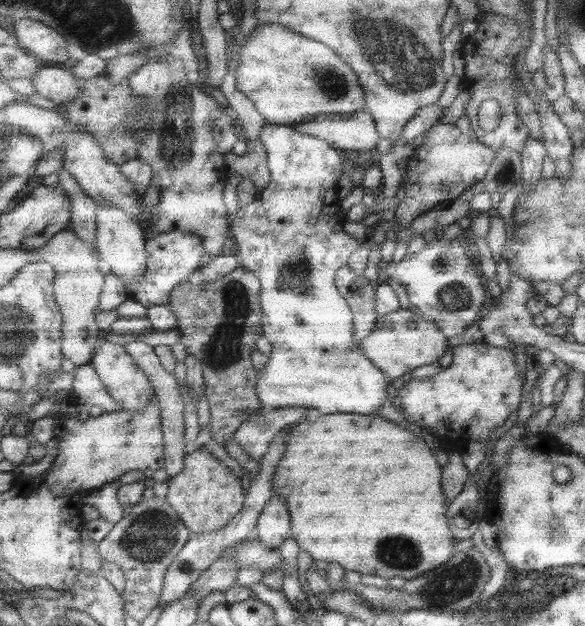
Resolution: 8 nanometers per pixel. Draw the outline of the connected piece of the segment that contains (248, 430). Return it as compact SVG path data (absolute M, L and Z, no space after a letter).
M299 406L282 407L272 412L263 411L255 421L242 424L233 435L233 439L256 462L265 455L271 441L287 426L303 420L308 408Z

